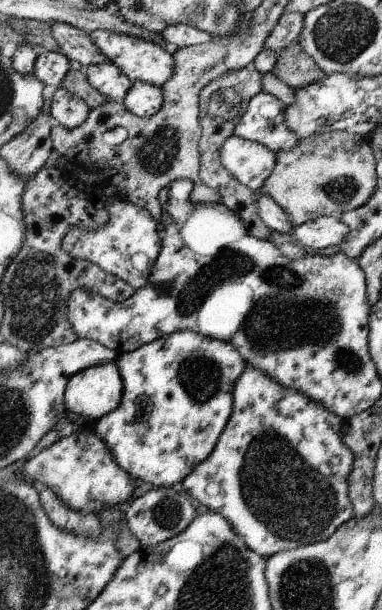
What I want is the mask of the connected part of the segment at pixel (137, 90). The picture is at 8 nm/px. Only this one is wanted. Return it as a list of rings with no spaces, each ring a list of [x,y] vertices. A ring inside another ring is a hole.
[[[136,81],[124,102],[138,116],[152,118],[165,105],[165,87],[159,87],[149,82]]]

